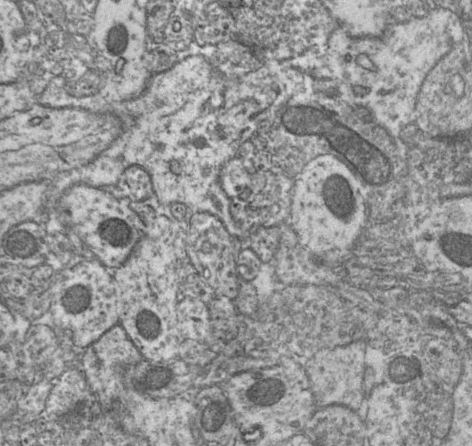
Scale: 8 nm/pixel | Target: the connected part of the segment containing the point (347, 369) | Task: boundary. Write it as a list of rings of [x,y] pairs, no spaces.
[[[358,340],[345,346],[323,349],[308,359],[304,369],[311,383],[317,409],[342,405],[357,411],[365,398],[363,378],[366,369],[367,340]]]

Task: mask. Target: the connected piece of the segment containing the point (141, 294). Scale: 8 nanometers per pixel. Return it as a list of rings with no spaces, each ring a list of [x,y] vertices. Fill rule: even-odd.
[[[155,195],[148,205],[155,212],[153,224],[148,227],[127,260],[113,271],[118,301],[119,324],[123,327],[143,359],[154,362],[168,362],[178,357],[182,335],[177,305],[180,301],[177,287],[177,257],[174,248],[176,223],[170,216],[170,206],[161,204]]]

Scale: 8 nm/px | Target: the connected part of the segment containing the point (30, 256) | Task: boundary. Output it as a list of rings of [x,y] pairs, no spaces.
[[[25,221],[12,227],[4,236],[2,255],[27,268],[45,264],[50,252],[49,234],[38,223]]]

